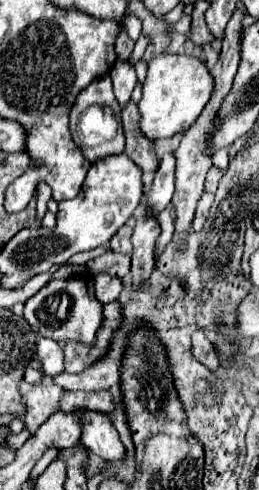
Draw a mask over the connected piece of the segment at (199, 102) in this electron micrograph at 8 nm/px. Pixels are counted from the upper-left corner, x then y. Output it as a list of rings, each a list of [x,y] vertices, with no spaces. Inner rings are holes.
[[[162,53],[154,57],[148,65],[144,93],[138,103],[140,129],[144,129],[144,135],[152,141],[172,137],[178,131],[188,131],[210,101],[212,91],[214,79],[204,61],[186,53]]]

